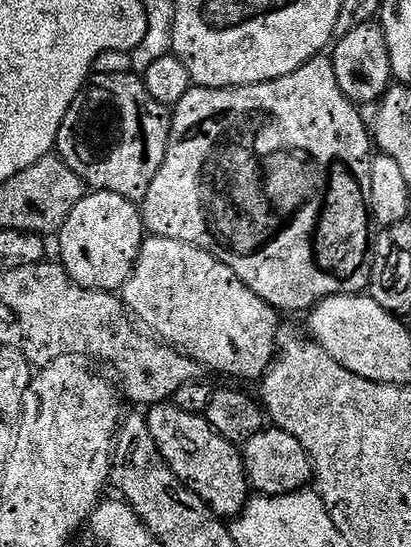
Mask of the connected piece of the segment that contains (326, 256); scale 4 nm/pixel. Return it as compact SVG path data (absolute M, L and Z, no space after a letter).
M335 163L329 171L328 188L325 191L324 208L321 211L321 221L317 228L317 234L314 239L315 253L319 260L322 260L325 270L332 272L338 277L351 277L363 272L363 265L368 259L368 251L372 249L372 235L370 239L371 218L367 215L357 215L360 211L359 207L354 205L348 206L347 203L362 203L364 199L363 186L358 183L359 178L351 171L351 168L345 166L344 163Z

